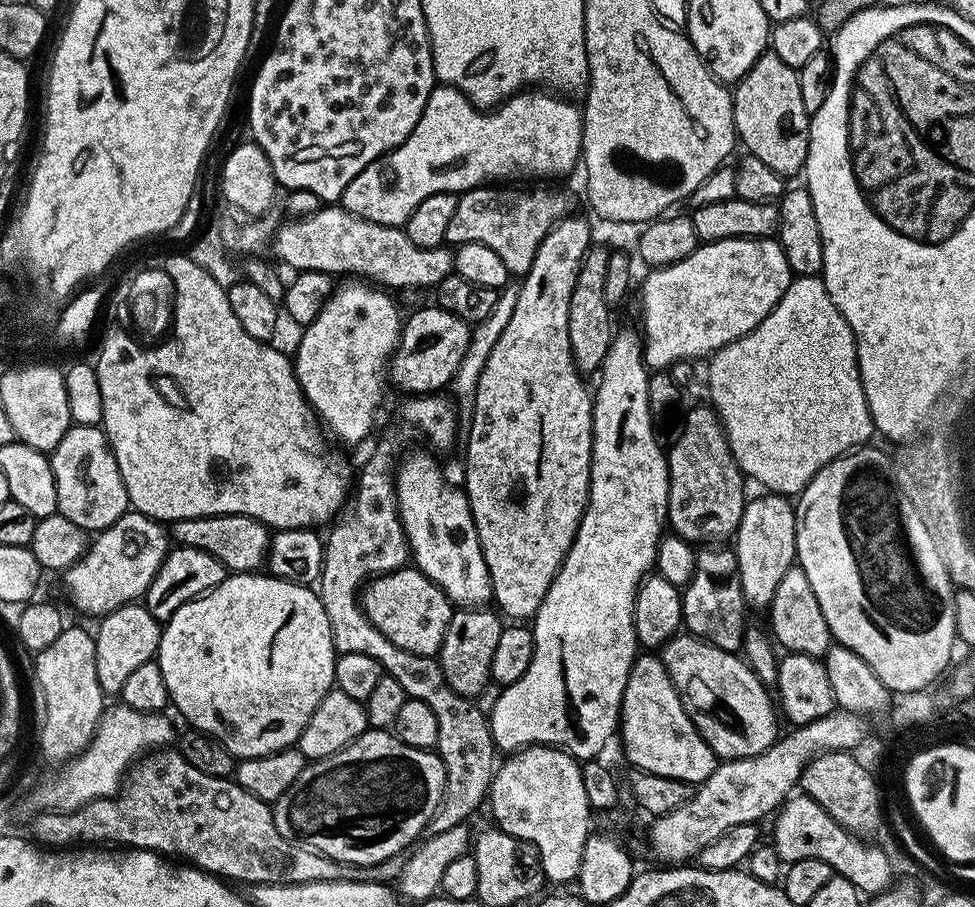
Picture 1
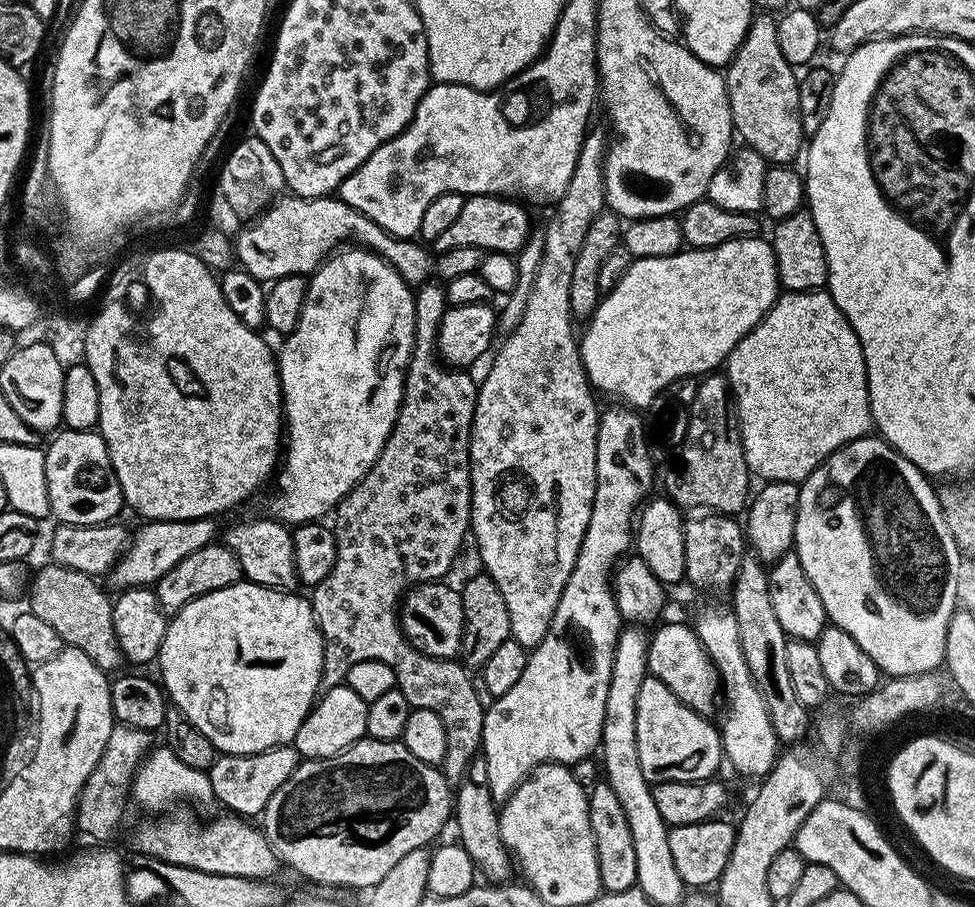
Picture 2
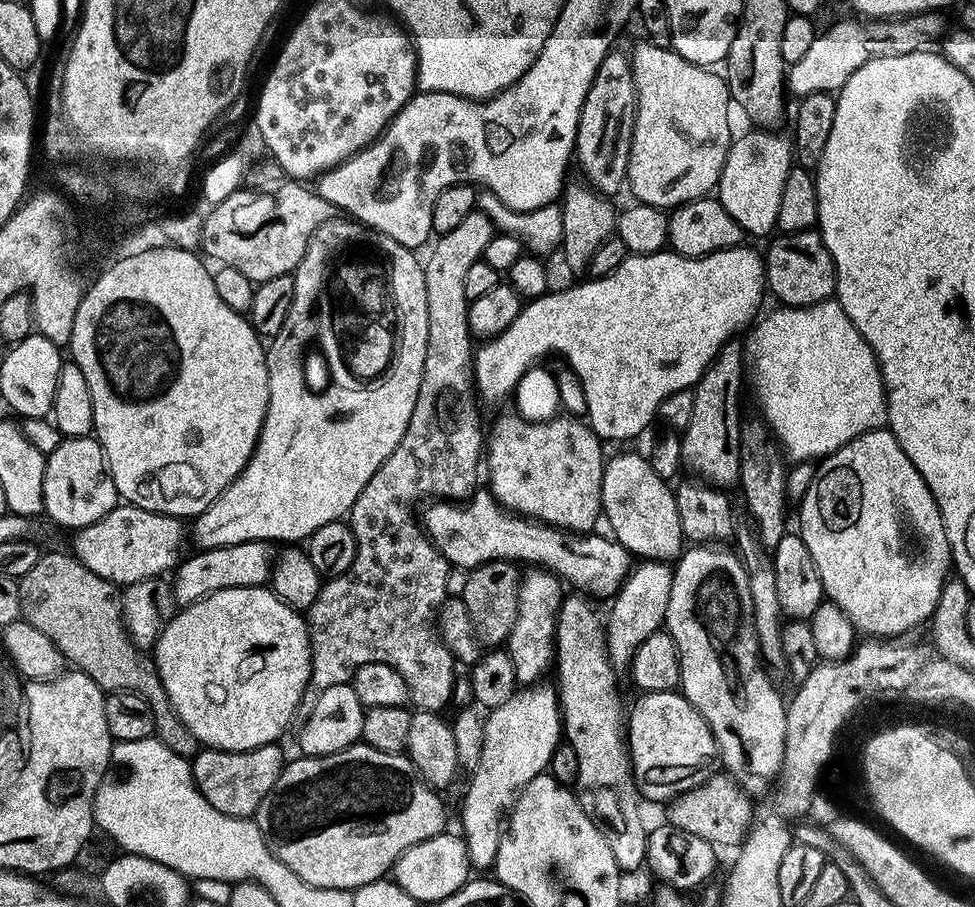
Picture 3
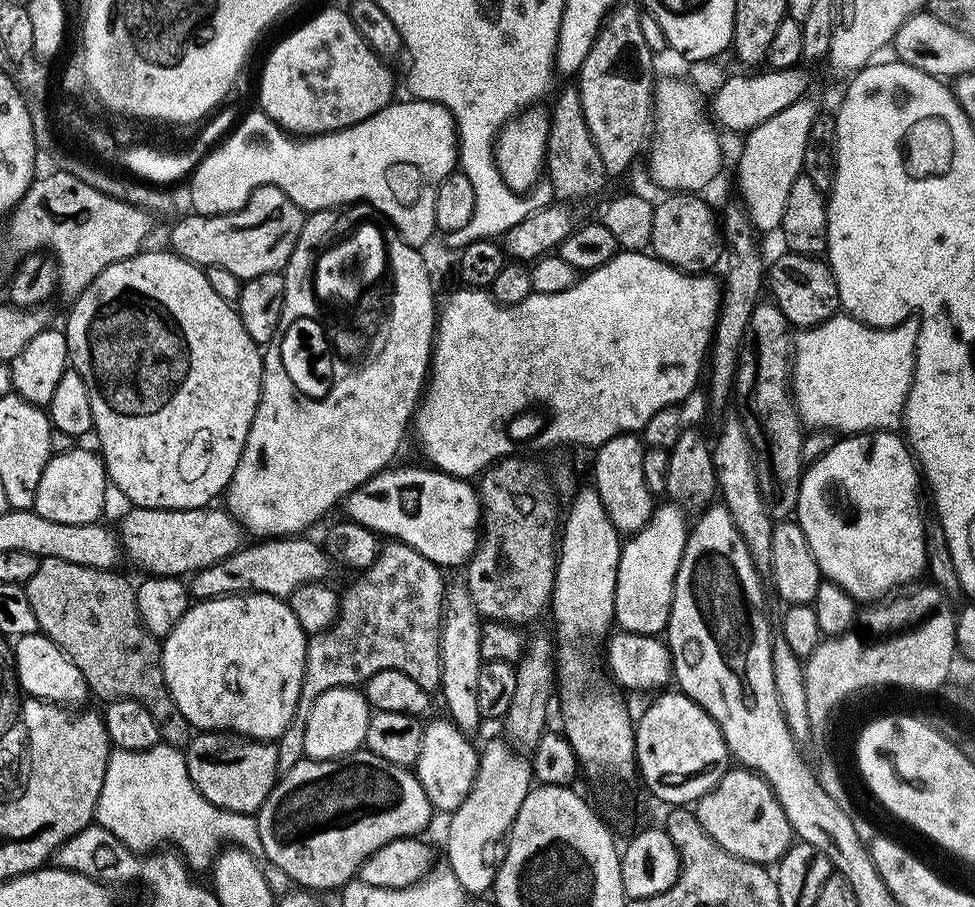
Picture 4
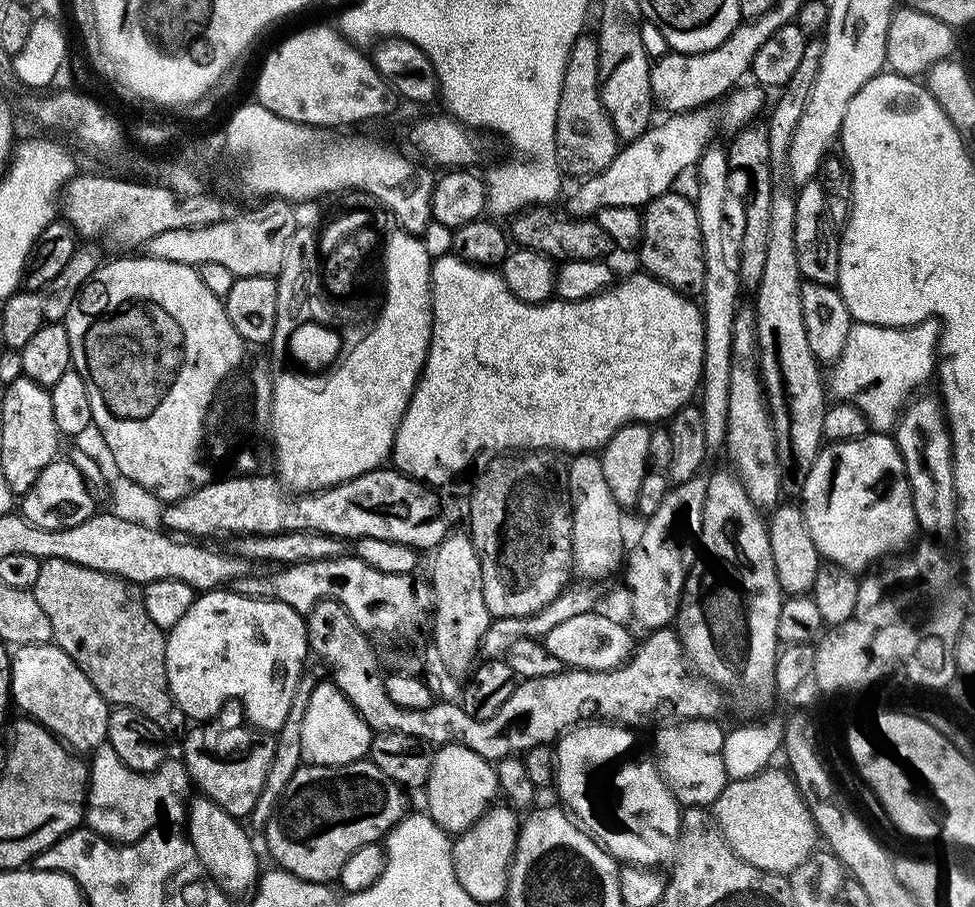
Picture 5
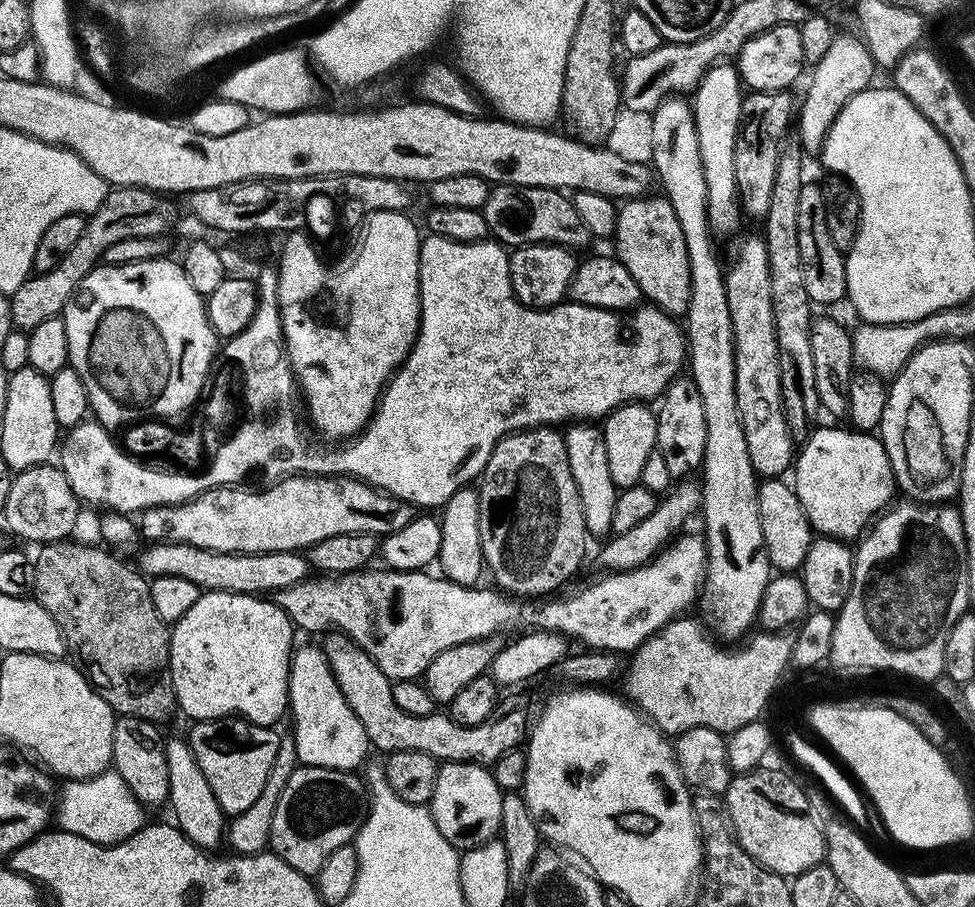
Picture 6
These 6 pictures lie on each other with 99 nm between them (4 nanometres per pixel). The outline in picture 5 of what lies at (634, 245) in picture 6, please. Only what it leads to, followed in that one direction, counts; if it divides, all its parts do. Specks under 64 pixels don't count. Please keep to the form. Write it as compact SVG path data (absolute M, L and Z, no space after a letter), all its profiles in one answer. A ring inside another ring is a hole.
M665 190L646 205L643 263L652 272L684 290L700 290L703 286L705 251L702 248L701 225L698 223L696 201L691 195Z

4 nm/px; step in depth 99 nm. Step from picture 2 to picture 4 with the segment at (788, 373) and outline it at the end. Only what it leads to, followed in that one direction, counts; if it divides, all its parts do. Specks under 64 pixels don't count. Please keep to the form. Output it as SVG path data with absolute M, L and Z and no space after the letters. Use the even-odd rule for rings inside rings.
M837 314L813 328L797 331L794 336L791 385L801 425L808 430L831 430L836 434L891 432L899 429L912 385L919 333L920 322L916 318L903 320L893 328L872 328L847 314Z

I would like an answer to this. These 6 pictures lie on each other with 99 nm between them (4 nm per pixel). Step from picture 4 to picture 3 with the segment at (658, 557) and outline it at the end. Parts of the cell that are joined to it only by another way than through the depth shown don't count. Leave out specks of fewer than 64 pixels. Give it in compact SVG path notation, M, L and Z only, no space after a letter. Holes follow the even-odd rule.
M644 560L629 572L627 580L611 601L612 609L606 612L608 657L616 670L631 669L636 651L655 632L665 627L664 615L670 602L673 569L659 560Z

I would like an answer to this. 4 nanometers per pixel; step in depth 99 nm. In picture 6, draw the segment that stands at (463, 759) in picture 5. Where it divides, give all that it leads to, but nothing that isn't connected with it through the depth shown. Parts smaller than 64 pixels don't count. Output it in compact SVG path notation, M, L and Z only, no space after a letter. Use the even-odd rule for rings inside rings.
M444 762L440 764L438 782L430 801L430 811L438 830L457 850L477 848L497 839L502 822L504 792L491 771L483 764Z

